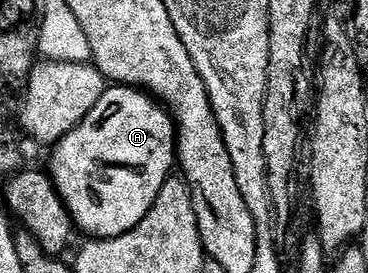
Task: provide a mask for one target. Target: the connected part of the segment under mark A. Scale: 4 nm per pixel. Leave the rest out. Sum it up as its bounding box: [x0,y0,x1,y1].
[48,86,176,239]

